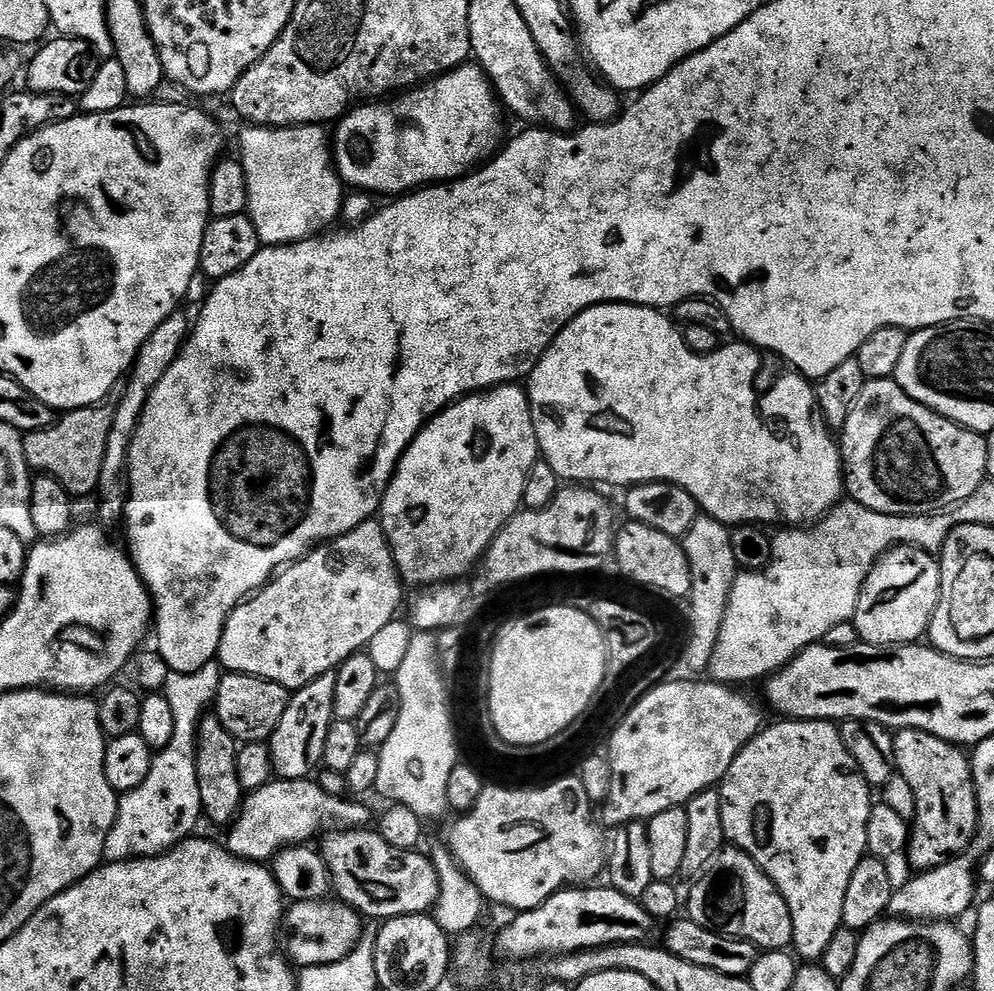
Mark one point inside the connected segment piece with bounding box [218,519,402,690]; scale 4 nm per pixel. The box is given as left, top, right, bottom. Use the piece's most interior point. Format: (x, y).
(319, 611)

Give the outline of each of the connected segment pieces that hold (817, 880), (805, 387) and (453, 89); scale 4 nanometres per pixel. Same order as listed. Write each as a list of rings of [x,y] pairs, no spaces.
[[[784,718],[779,722],[781,724],[770,725],[771,723],[769,723],[767,726],[761,727],[755,738],[736,755],[730,770],[724,775],[718,788],[722,806],[722,830],[725,841],[729,845],[741,848],[768,875],[770,882],[774,882],[778,894],[782,894],[782,898],[790,910],[791,947],[794,949],[795,955],[804,962],[820,962],[823,961],[830,942],[834,942],[834,934],[838,934],[838,930],[842,927],[842,906],[846,903],[846,890],[850,887],[850,878],[854,878],[854,870],[858,870],[860,861],[865,859],[868,852],[866,822],[870,822],[870,810],[874,803],[873,789],[858,770],[854,758],[850,758],[850,750],[846,750],[840,737],[839,727],[835,723],[827,720],[794,720],[791,718]]]
[[[596,304],[585,312],[579,312],[557,334],[552,345],[534,366],[532,375],[526,380],[528,401],[542,460],[549,464],[554,474],[558,474],[564,482],[624,484],[623,486],[654,482],[677,484],[694,497],[703,515],[712,516],[729,526],[811,526],[823,520],[845,499],[846,473],[837,437],[830,431],[828,421],[824,419],[820,405],[816,402],[813,381],[795,370],[788,370],[785,376],[778,377],[772,388],[766,389],[760,396],[756,383],[760,380],[761,353],[747,342],[735,343],[725,343],[715,352],[707,354],[695,352],[684,341],[684,333],[674,323],[671,315],[665,314],[659,308],[643,308],[641,304]]]
[[[475,63],[461,64],[453,72],[446,72],[423,86],[405,91],[393,100],[396,100],[393,104],[368,102],[363,106],[353,107],[335,125],[334,167],[345,185],[353,184],[356,187],[353,189],[363,190],[368,194],[408,194],[425,186],[458,180],[469,175],[489,154],[495,153],[505,139],[505,113],[502,111],[498,93],[484,69]]]

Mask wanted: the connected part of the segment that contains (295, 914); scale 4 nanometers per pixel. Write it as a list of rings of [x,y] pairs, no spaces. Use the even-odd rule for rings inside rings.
[[[298,900],[287,909],[282,928],[285,933],[288,931],[288,937],[285,940],[283,937],[282,944],[287,959],[301,969],[336,963],[346,958],[360,942],[364,924],[360,913],[343,902],[328,903],[324,900]]]

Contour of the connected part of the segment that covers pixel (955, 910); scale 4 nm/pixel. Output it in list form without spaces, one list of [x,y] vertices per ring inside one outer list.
[[[961,854],[951,857],[939,864],[936,868],[930,868],[916,874],[913,880],[908,880],[904,885],[897,887],[890,898],[890,906],[887,915],[892,918],[903,918],[917,922],[956,922],[959,916],[964,916],[973,911],[977,903],[976,884],[978,885],[978,864],[971,860],[971,855]]]

